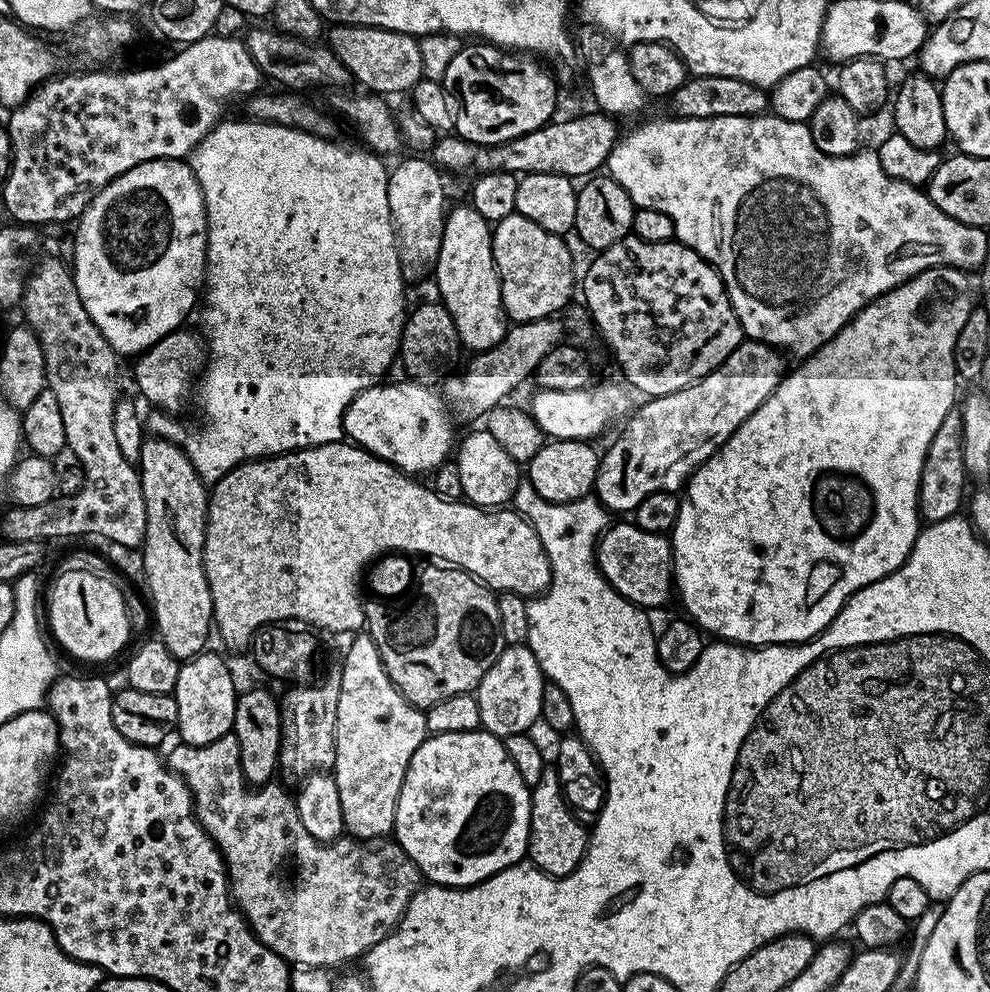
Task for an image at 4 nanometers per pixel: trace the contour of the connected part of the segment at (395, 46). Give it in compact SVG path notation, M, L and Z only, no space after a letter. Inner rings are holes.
M336 24L333 29L332 37L327 37L326 43L331 48L332 53L340 59L342 66L346 66L346 70L350 70L353 81L364 87L361 89L372 94L389 94L388 92L408 94L411 93L414 85L425 79L424 59L420 49L420 40L417 37L407 36L401 32L385 28L365 28L355 24Z

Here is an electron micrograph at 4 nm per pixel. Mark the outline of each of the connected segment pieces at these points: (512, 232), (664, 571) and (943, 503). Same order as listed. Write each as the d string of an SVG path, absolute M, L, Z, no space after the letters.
M517 211L495 221L492 228L492 253L496 259L496 271L500 274L504 314L509 321L521 324L556 316L567 306L572 296L572 252L566 241L564 236L555 236L553 232L542 230L538 222L530 222L530 218L521 216Z
M634 522L628 524L609 523L600 535L596 546L596 563L600 566L600 573L610 582L622 598L626 598L630 603L637 604L638 607L645 610L660 608L668 599L674 596L674 577L672 575L672 542L663 532L651 532L642 530Z
M953 406L950 414L942 418L942 426L938 426L938 431L930 442L930 450L926 452L926 462L922 466L922 478L918 488L921 521L933 524L942 522L942 518L961 515L963 508L960 507L963 504L965 507L970 483L966 461L962 458L962 440L962 414L959 407Z

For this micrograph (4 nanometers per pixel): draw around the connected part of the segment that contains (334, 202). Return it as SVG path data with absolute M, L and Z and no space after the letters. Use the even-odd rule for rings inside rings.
M243 118L244 120L228 120L216 125L206 134L206 138L202 138L202 142L198 142L198 146L191 154L190 163L192 165L192 173L196 175L196 181L200 183L200 189L204 195L204 213L208 219L208 262L206 265L206 291L203 293L202 300L204 304L204 328L203 335L206 337L206 347L208 349L208 358L206 367L198 381L198 396L200 392L200 412L204 415L204 425L197 432L187 432L180 424L175 424L171 420L171 415L165 414L163 411L156 410L152 417L146 420L147 427L153 428L157 437L165 440L174 440L183 447L184 453L190 458L190 462L194 466L194 470L200 475L200 479L205 485L211 486L222 479L230 470L234 470L245 460L258 460L270 456L278 456L282 452L294 452L297 448L313 448L319 444L335 444L345 439L344 434L344 411L350 406L350 402L362 390L371 388L373 384L381 379L380 376L387 370L391 364L397 359L400 351L400 335L404 329L404 321L406 319L406 307L404 308L404 290L406 283L400 273L399 268L399 250L397 248L396 231L393 228L391 220L390 208L387 205L387 180L389 169L384 168L384 164L379 155L373 154L371 151L363 150L359 152L356 148L343 148L340 144L332 144L331 139L322 136L310 136L307 132L298 130L297 128L287 128L281 124L266 124L263 120L254 120L251 118Z

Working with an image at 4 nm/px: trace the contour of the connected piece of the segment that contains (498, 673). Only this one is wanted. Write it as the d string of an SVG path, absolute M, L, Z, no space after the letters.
M514 644L505 647L498 662L494 662L490 670L486 670L482 682L474 690L483 731L501 738L519 732L527 733L528 727L540 720L542 690L545 683L546 677L527 646Z

